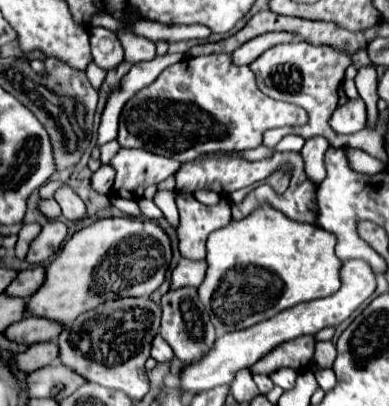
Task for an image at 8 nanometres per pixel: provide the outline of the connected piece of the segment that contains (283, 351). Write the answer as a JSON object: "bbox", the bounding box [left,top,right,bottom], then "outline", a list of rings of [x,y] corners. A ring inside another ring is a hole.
{"bbox":[249,335,315,375],"outline":[[[305,335],[305,337],[293,339],[291,343],[283,343],[283,347],[275,347],[271,355],[265,355],[263,359],[259,359],[259,363],[251,365],[249,371],[267,375],[281,367],[295,367],[297,371],[307,369],[311,365],[313,353],[315,353],[315,339],[311,335]]]}

